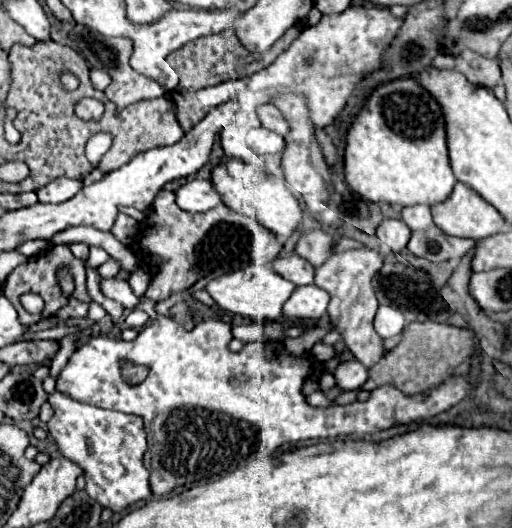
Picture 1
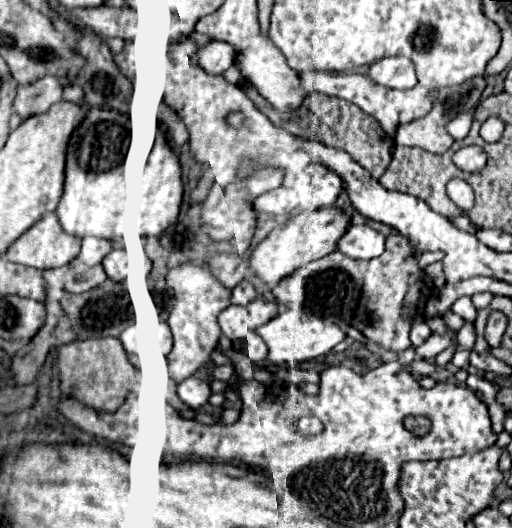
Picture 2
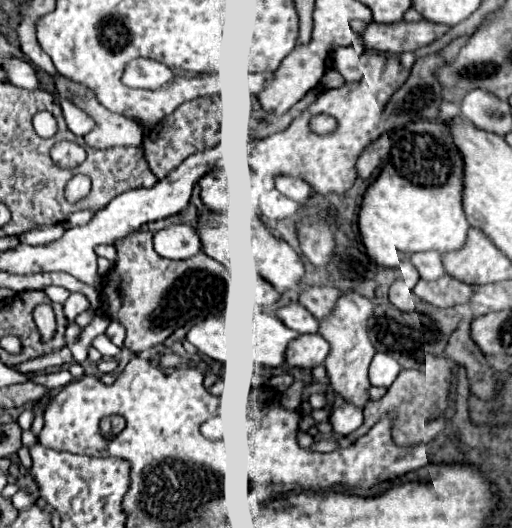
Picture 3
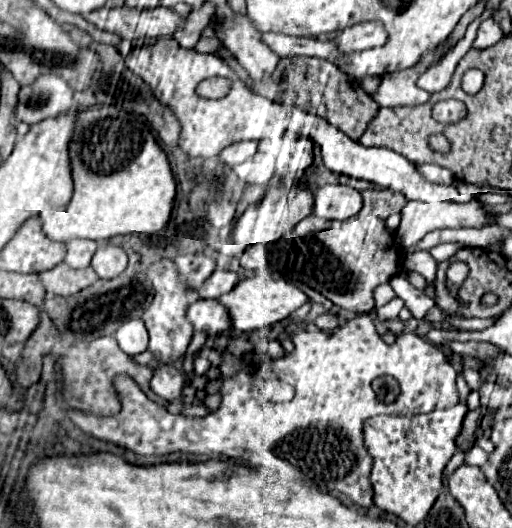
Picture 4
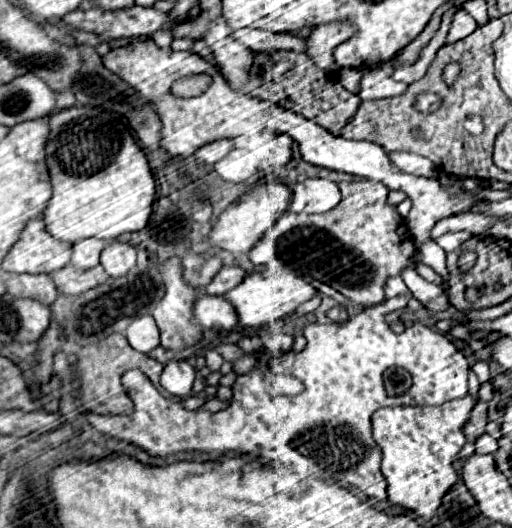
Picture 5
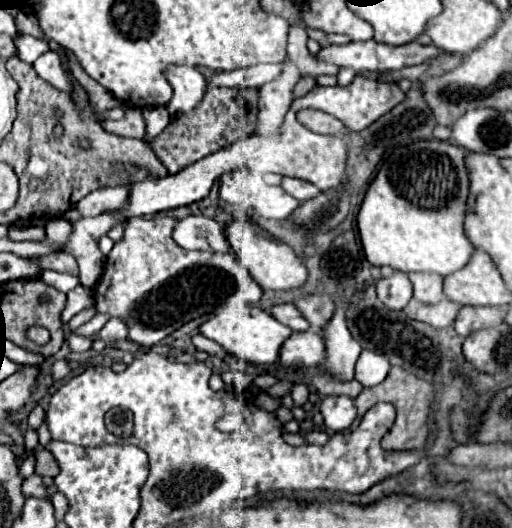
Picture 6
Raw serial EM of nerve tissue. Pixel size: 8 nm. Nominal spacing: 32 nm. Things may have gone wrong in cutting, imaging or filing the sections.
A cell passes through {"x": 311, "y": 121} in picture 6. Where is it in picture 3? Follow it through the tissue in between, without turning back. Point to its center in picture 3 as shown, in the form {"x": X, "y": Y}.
{"x": 323, "y": 125}

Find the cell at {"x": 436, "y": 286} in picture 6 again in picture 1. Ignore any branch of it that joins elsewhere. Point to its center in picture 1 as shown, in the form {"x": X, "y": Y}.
{"x": 418, "y": 217}

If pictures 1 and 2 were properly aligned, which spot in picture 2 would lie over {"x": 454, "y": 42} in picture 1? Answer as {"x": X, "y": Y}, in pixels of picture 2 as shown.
{"x": 61, "y": 72}

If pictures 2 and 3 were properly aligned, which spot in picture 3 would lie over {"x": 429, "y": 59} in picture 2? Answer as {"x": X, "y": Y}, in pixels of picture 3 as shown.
{"x": 108, "y": 57}

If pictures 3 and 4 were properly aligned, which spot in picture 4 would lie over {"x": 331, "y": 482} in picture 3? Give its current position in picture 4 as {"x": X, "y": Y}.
{"x": 183, "y": 448}

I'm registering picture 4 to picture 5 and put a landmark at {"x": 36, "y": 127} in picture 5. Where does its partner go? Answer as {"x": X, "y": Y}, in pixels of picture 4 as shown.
{"x": 57, "y": 125}

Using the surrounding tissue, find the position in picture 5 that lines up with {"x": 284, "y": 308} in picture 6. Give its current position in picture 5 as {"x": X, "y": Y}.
{"x": 229, "y": 272}

